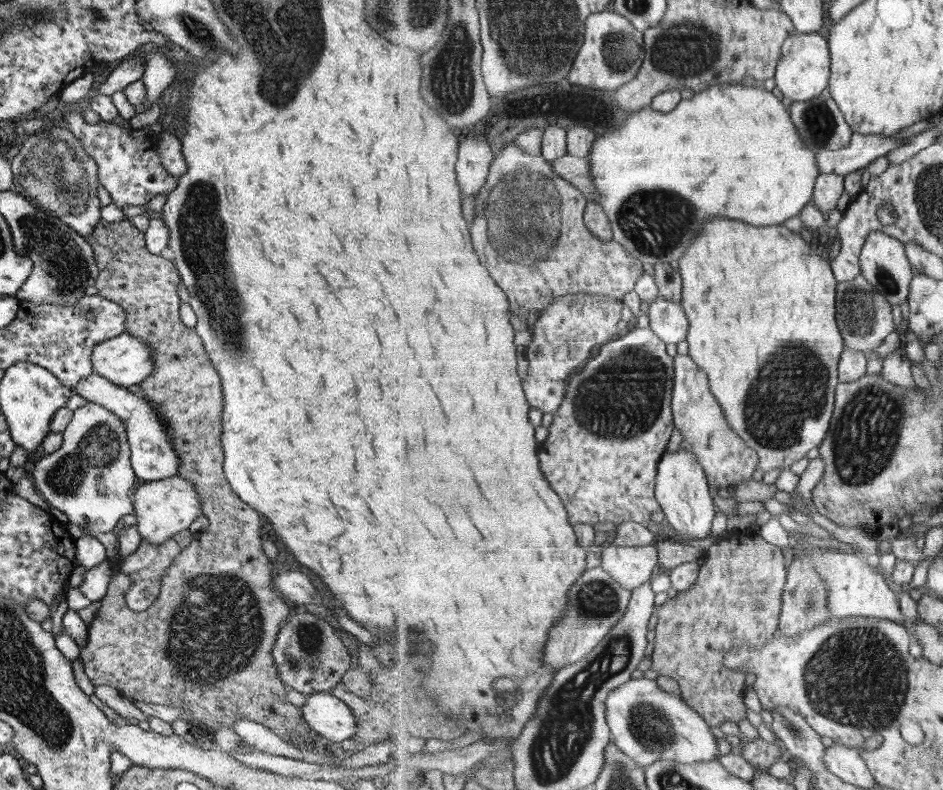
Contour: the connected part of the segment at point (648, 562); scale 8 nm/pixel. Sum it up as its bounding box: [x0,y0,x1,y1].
[602,545,660,591]

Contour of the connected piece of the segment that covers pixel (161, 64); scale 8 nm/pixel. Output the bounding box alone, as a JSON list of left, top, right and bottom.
[140,53,175,109]

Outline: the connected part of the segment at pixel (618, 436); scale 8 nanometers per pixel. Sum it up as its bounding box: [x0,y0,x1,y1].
[540,328,676,526]

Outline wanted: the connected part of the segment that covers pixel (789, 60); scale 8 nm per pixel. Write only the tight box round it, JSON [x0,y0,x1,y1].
[775,33,832,102]

